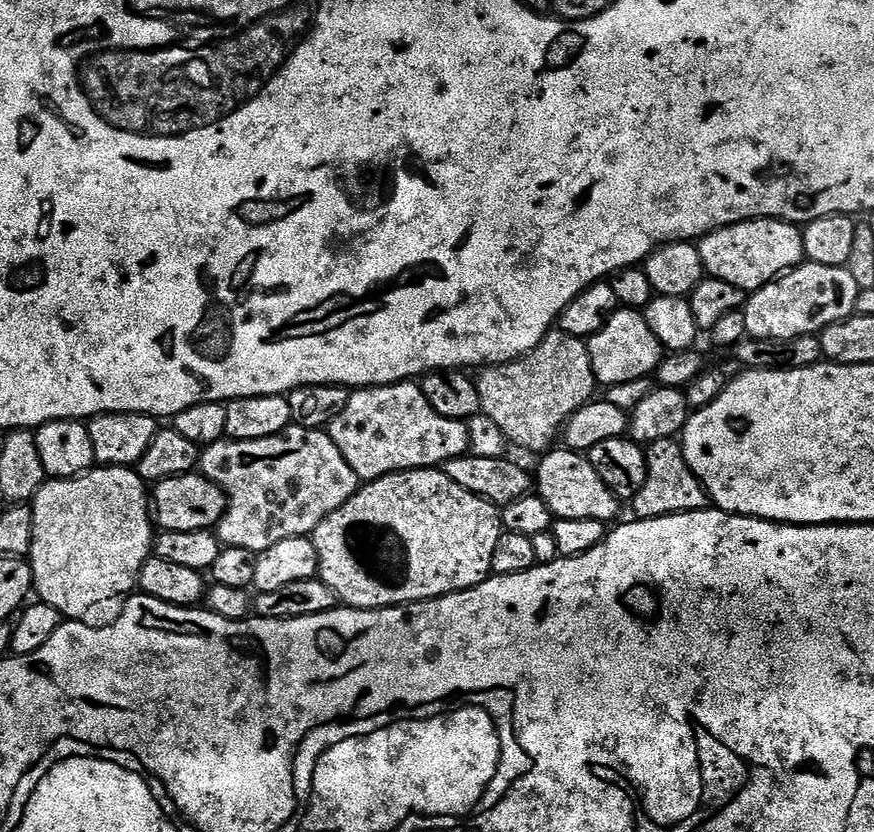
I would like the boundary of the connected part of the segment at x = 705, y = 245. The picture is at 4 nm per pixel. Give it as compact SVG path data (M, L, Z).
M743 220L728 224L709 232L699 241L698 247L708 276L730 282L730 286L738 286L746 294L756 292L806 260L804 233L787 220Z

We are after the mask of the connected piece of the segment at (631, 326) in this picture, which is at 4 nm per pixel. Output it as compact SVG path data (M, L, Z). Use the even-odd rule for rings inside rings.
M617 307L616 313L587 340L590 366L594 366L596 383L611 386L622 382L634 382L634 378L648 378L656 367L664 361L666 349L654 338L650 326L646 326L643 311L634 308Z

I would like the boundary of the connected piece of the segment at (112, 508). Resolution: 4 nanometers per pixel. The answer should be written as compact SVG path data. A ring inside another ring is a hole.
M96 466L73 480L49 479L31 500L30 507L32 586L35 595L43 603L54 606L61 617L83 617L87 608L104 604L115 596L127 597L137 587L142 566L154 552L154 521L149 485L136 473L135 467Z

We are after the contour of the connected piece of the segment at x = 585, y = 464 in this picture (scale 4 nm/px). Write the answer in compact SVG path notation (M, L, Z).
M560 446L541 455L539 460L540 465L536 472L534 470L534 492L542 502L546 502L546 506L550 506L555 519L594 518L605 522L617 519L615 516L622 508L621 501L616 499L615 494L602 482L602 478L598 478L598 472L594 470L594 466L590 466L587 455Z

